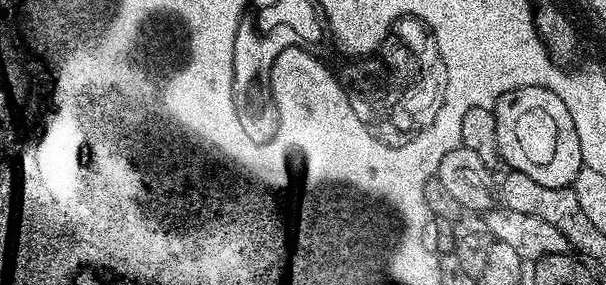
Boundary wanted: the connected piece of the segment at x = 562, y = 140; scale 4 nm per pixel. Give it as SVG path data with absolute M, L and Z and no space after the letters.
M522 87L509 93L503 93L494 106L496 115L496 134L498 135L498 151L500 160L511 171L522 171L522 175L530 175L530 179L542 183L542 187L571 186L578 171L584 168L582 147L578 139L578 131L574 127L574 119L570 119L570 111L566 111L566 103L554 95L546 87Z

